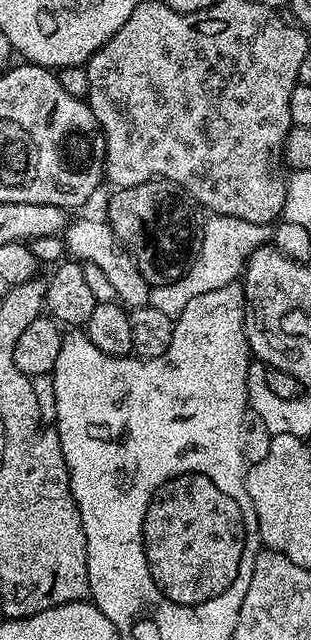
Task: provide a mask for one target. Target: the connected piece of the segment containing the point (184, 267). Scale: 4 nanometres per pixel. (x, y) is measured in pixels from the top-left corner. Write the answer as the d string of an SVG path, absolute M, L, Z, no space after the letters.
M150 179L141 185L121 187L107 203L105 221L120 243L131 252L141 277L152 287L169 285L191 268L203 243L203 223L191 194L167 179Z

